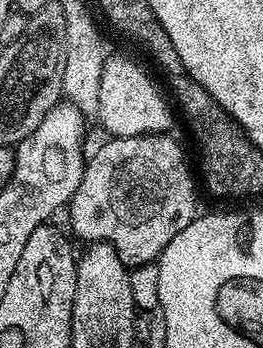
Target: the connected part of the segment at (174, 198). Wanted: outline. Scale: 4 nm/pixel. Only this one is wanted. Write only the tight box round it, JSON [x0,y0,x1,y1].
[67,133,199,268]

